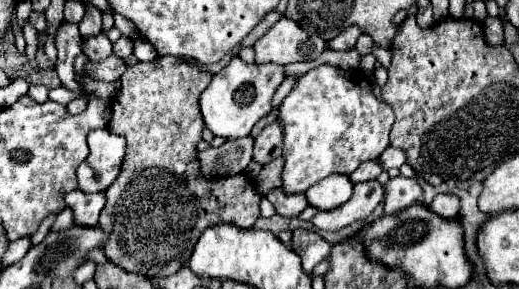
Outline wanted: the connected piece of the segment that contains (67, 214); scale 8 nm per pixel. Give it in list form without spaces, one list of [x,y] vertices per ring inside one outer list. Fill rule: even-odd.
[[[67,207],[61,215],[57,215],[55,223],[51,225],[51,231],[57,231],[57,229],[59,229],[59,231],[65,231],[65,229],[71,227],[71,223],[73,223],[73,221],[71,221],[71,209]]]

